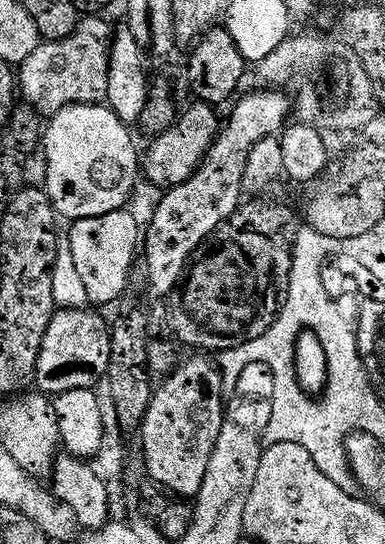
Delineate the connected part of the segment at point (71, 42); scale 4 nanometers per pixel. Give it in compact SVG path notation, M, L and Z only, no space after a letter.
M81 19L76 25L75 32L62 40L60 57L56 60L56 75L44 86L44 49L34 50L30 58L26 58L19 70L24 76L24 87L31 96L33 103L39 104L45 118L51 118L63 108L71 104L104 104L110 90L110 64L112 58L112 41L114 28L107 19L101 24L87 24Z

